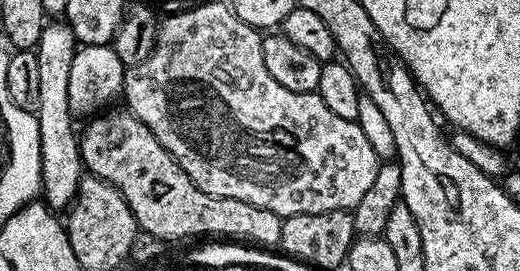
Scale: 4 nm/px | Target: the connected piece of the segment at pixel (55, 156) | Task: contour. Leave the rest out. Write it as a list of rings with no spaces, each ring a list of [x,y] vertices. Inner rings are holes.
[[[49,21],[45,25],[35,48],[38,56],[40,100],[34,107],[34,113],[40,133],[40,185],[43,201],[53,212],[64,212],[71,207],[85,173],[84,162],[80,158],[78,134],[77,131],[72,131],[74,119],[66,96],[66,84],[70,84],[70,64],[74,64],[78,43],[67,21],[59,21]]]

